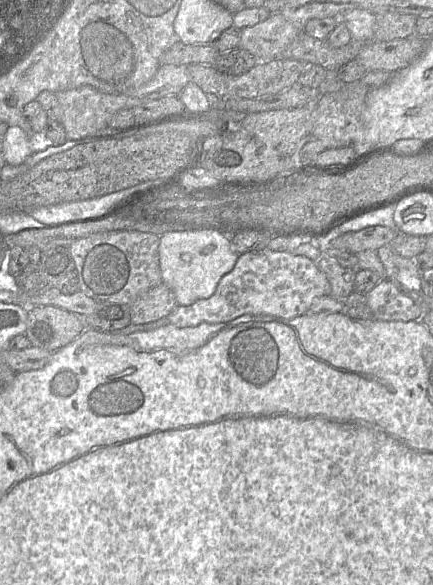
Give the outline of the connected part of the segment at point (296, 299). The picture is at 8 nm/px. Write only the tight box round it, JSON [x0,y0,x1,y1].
[166,248,330,327]

